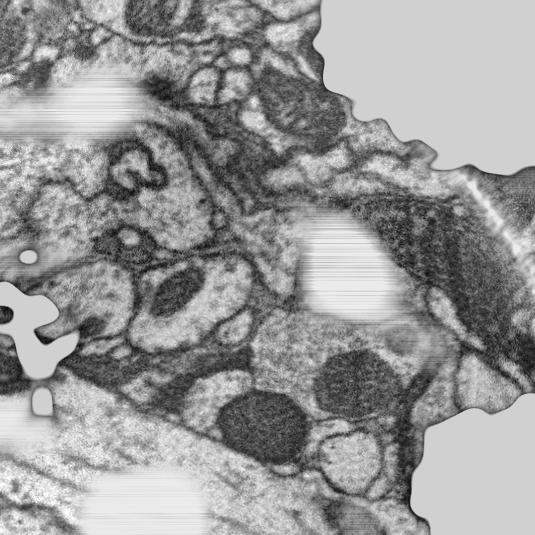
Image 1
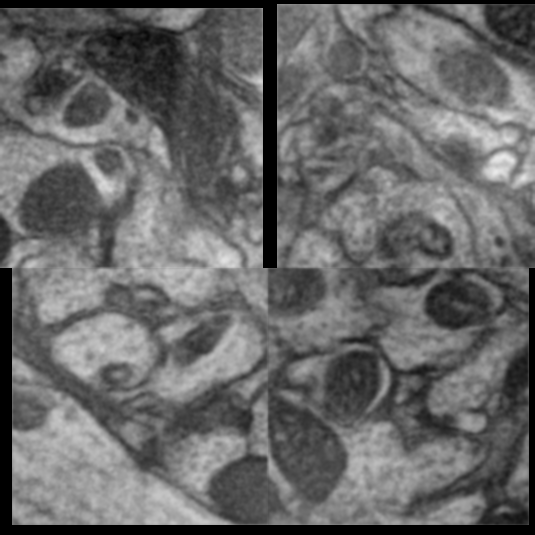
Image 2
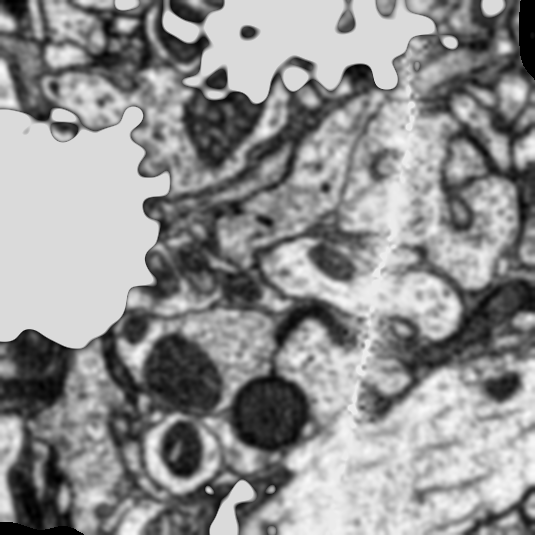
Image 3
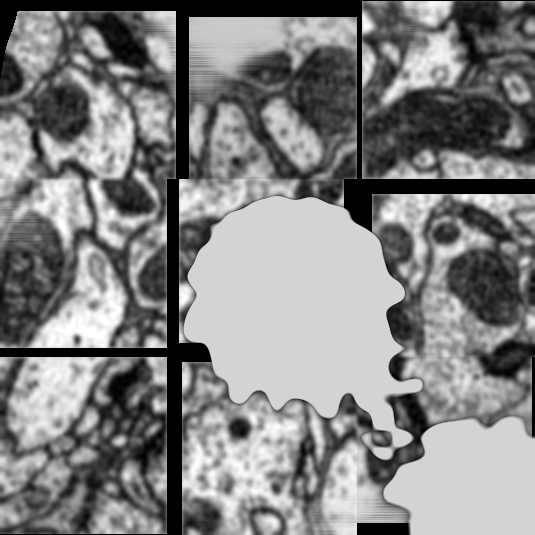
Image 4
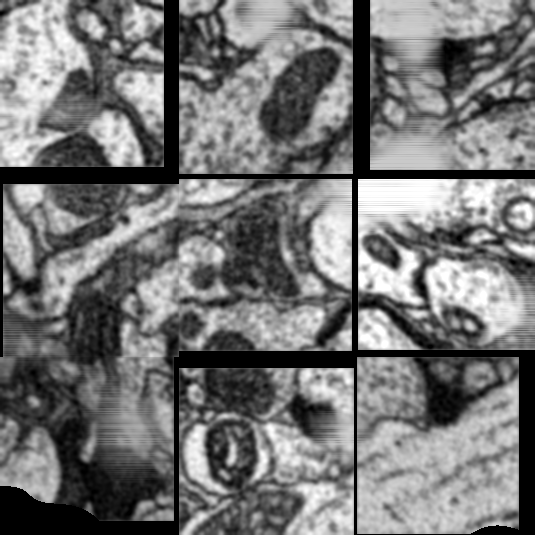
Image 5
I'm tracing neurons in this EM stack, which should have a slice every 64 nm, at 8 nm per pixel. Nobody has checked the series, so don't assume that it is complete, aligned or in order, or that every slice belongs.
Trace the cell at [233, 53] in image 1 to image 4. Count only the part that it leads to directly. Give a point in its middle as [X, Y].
[161, 325]

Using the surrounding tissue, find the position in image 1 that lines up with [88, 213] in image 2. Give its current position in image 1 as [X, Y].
[381, 390]

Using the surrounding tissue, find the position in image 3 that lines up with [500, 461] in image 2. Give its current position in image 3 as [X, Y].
[28, 95]

